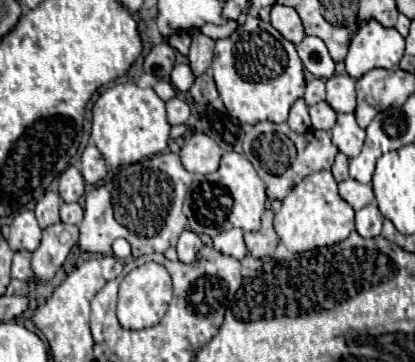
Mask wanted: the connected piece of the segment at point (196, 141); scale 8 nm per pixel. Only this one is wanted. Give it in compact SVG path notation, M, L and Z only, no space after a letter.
M193 134L179 152L181 164L195 174L209 174L219 168L221 160L219 144L207 134Z

